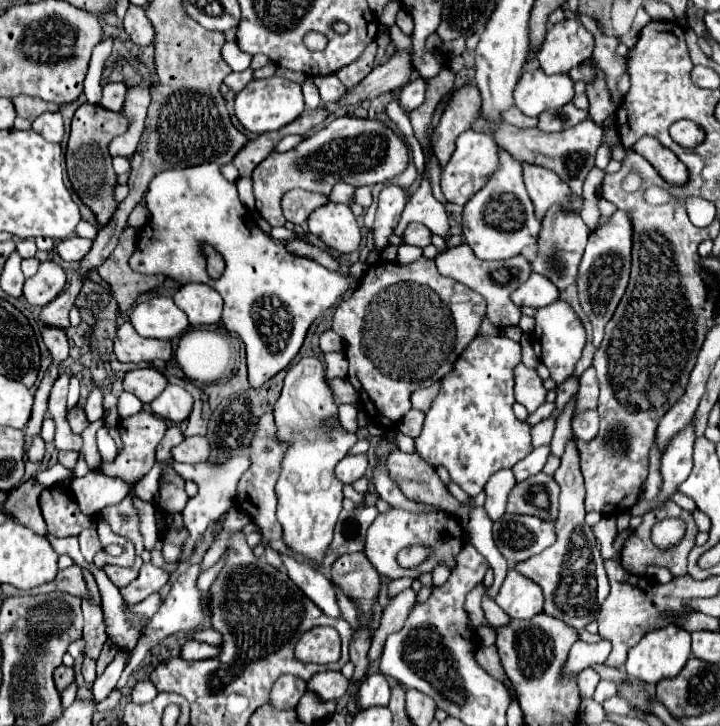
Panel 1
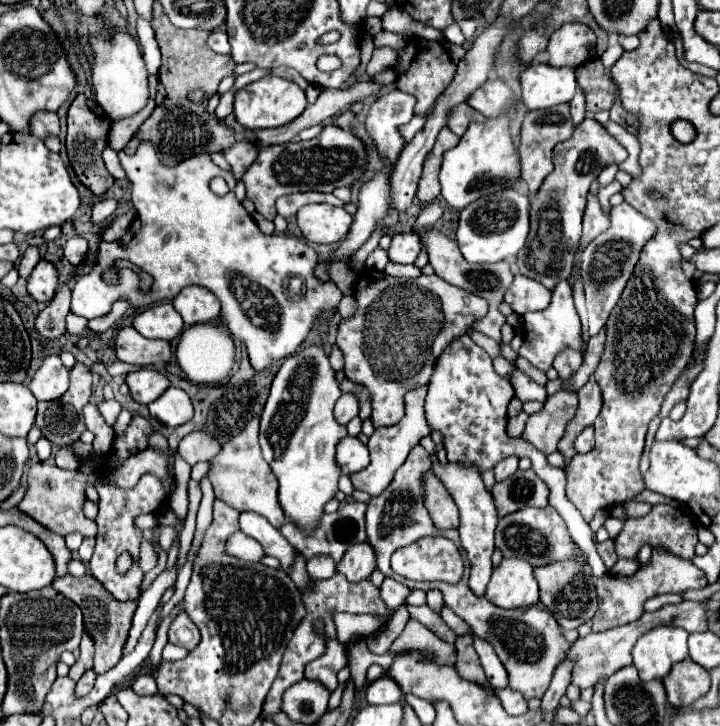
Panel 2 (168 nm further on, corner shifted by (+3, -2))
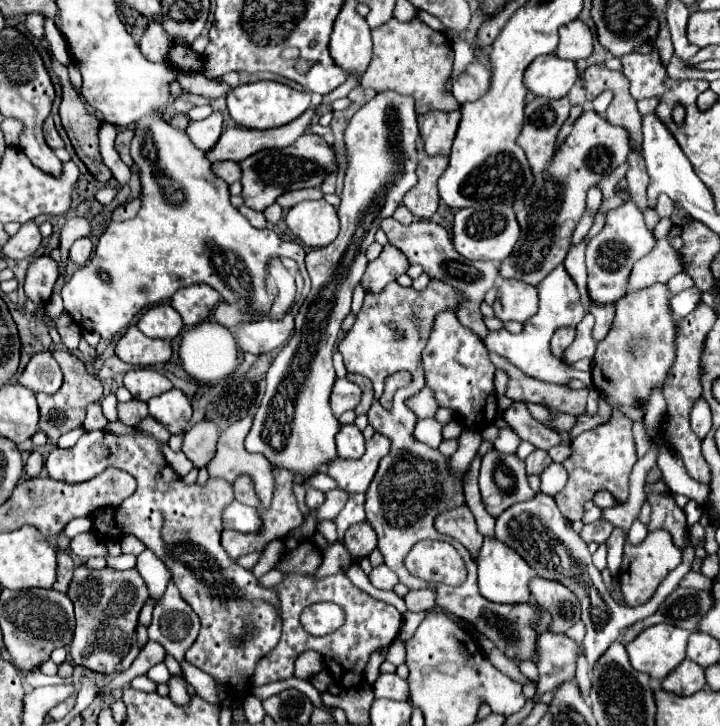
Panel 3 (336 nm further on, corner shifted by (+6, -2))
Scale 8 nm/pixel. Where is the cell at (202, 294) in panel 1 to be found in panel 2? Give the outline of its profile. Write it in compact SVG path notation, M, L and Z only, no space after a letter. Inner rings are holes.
M203 286L183 288L175 296L173 306L181 314L181 318L187 326L193 326L199 322L211 322L219 316L219 310L221 310L217 296Z

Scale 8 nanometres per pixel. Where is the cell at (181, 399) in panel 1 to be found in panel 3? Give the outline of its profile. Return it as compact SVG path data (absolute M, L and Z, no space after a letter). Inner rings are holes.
M172 388L166 394L148 400L148 410L150 410L150 416L160 424L164 424L164 428L170 434L184 432L192 416L192 406L186 394L178 388Z

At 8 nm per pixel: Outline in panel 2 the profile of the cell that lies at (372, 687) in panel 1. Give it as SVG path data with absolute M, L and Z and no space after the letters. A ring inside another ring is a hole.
M387 676L371 682L365 690L365 698L369 704L395 704L401 700L401 696L401 688Z

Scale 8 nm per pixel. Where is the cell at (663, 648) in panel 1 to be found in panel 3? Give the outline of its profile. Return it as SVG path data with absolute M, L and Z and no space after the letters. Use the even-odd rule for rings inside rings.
M656 624L642 630L626 644L632 666L650 678L664 680L684 658L690 632L672 624Z

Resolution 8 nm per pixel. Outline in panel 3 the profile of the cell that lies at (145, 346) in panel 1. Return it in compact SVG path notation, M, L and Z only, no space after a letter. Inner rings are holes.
M130 326L116 344L116 356L128 364L154 366L158 362L168 362L172 348L170 342L148 338L136 326Z

